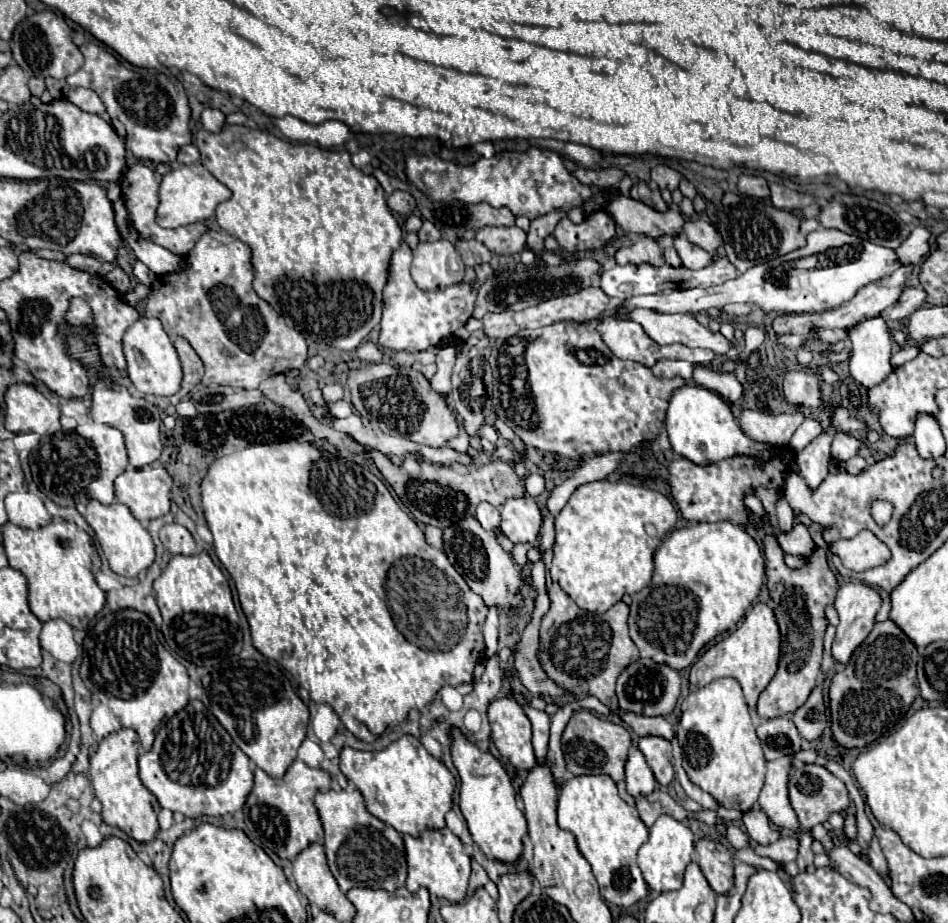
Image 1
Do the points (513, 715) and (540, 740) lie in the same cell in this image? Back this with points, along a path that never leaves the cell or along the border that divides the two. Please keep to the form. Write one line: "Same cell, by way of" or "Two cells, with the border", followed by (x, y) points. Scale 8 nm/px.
Two cells, with the border (512, 697), (520, 703), (528, 720), (531, 722), (531, 741), (537, 761)

